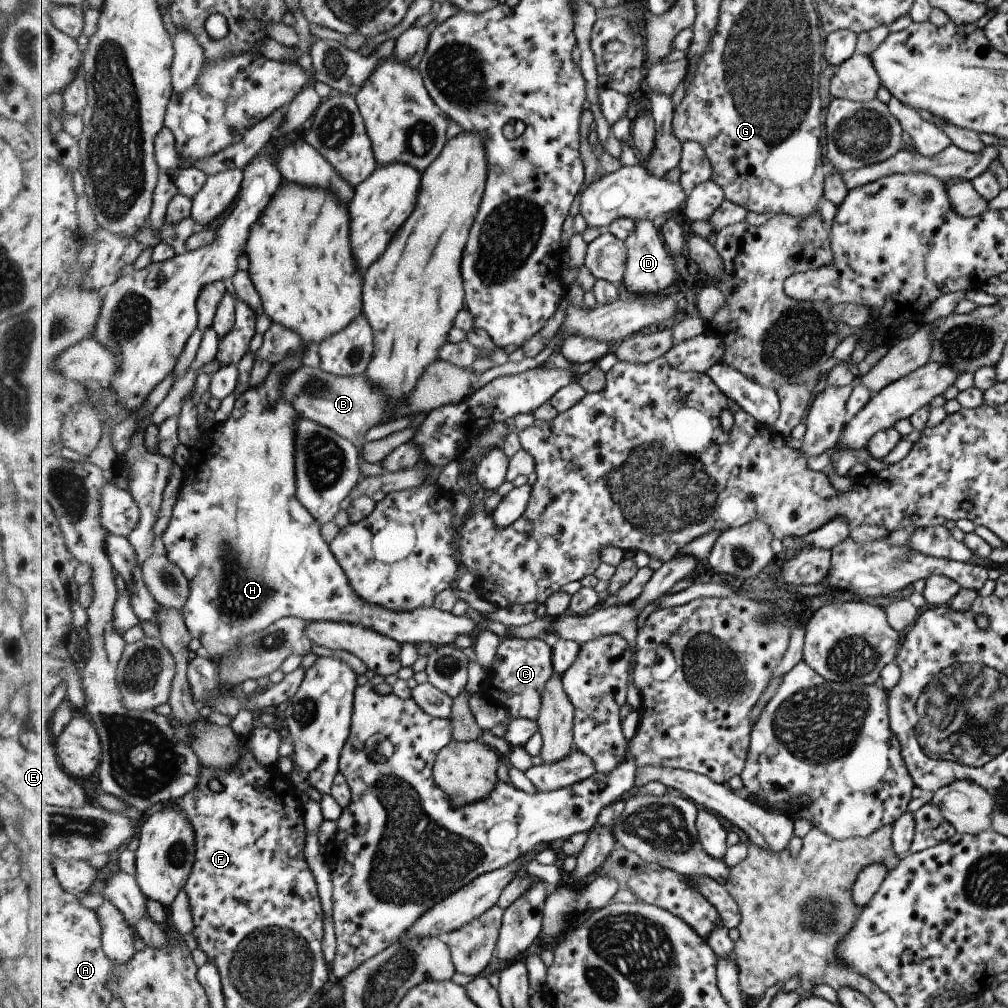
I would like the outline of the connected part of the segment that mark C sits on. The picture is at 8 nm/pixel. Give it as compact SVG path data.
M507 637L499 645L495 666L488 678L483 681L480 692L503 705L511 719L525 717L536 721L543 706L545 686L553 678L553 674L554 650L546 640Z

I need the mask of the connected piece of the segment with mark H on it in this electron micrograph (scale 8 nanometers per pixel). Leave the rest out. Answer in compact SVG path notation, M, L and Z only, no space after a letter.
M303 346L302 350L299 352L287 354L283 360L275 363L271 368L271 373L269 374L267 380L259 386L259 388L249 389L243 396L236 399L234 403L234 408L230 414L230 417L218 423L215 428L211 431L202 433L197 441L195 448L192 448L192 458L190 459L189 467L186 469L185 482L183 483L183 488L181 489L181 494L177 499L176 505L173 509L173 514L169 523L169 528L164 534L163 544L166 549L166 554L175 563L178 564L187 576L189 580L190 588L192 589L191 596L189 597L189 602L182 608L183 616L185 617L185 622L192 638L197 638L202 646L208 651L209 656L215 661L219 658L225 658L225 656L233 656L243 638L247 634L251 635L255 632L259 632L269 628L271 624L281 620L285 617L295 617L309 621L335 621L335 622L348 622L356 625L363 625L365 628L370 628L393 638L397 642L404 644L420 644L420 643L431 643L440 645L454 645L455 639L458 636L468 636L474 638L474 636L484 627L484 623L474 614L468 613L462 616L454 616L453 614L443 611L440 608L419 608L415 612L401 612L395 610L389 610L389 608L383 608L383 606L377 606L377 604L369 604L365 602L354 588L351 588L351 583L349 578L347 578L346 570L343 570L341 564L339 564L338 558L335 558L335 554L331 552L330 544L327 544L321 536L321 524L319 524L318 519L311 514L307 507L303 506L301 500L297 499L297 477L298 471L295 460L295 434L297 434L297 422L301 418L300 415L295 410L295 406L285 400L281 388L283 388L283 380L299 370L303 366L303 355L306 348Z

